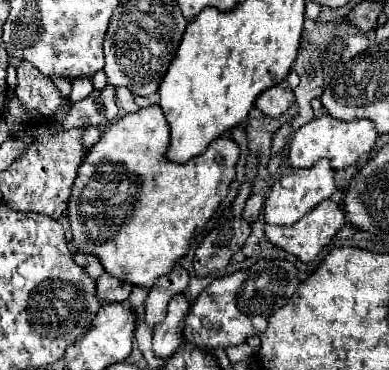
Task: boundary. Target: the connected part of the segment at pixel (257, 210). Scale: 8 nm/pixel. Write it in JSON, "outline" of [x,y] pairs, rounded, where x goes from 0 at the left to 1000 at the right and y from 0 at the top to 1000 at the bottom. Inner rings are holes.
{"outline":[[[650,524],[640,541],[635,541],[635,551],[630,551],[630,584],[640,589],[640,595],[650,595],[650,589],[661,589],[666,578],[671,578],[671,557],[676,557],[676,546],[681,546],[681,530],[676,524]]]}

